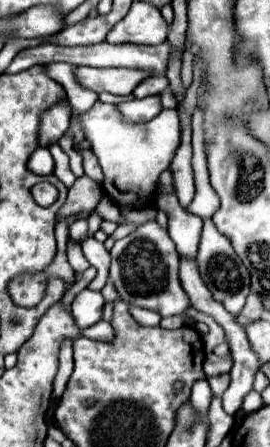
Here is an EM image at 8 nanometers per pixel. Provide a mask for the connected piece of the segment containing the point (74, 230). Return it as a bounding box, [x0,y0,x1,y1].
[70,219,88,241]

